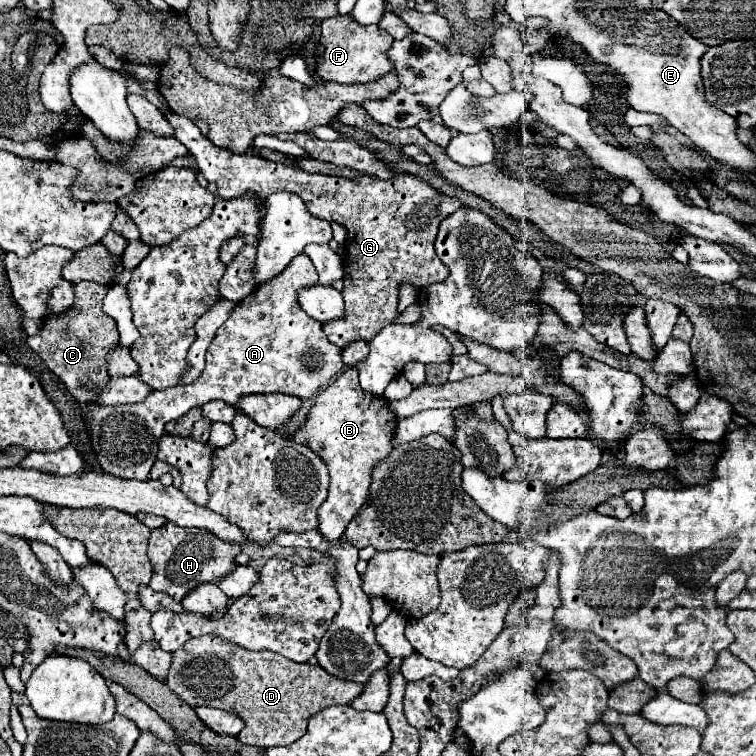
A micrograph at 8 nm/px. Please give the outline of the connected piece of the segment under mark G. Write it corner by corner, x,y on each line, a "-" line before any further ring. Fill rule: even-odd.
175,112
165,114
165,118
175,128
173,136
183,142
195,158
203,176
217,184
219,198
235,198
247,190
255,192
261,200
277,190
297,192
313,216
327,218
329,222
347,228
343,256
345,316
323,324
323,330
333,344
345,348
353,340
369,342
381,328
397,320
397,288
401,282
411,282
415,288
422,289
449,276
449,270
437,258
433,244
439,222
463,204
457,198
441,194
425,180
411,174
395,174
389,180
367,174
357,178
309,174
297,166
265,160
259,154
233,154
219,148
201,134
193,120
177,116

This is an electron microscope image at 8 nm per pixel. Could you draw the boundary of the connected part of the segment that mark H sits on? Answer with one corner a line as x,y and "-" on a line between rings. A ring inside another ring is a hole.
163,524
161,528
151,530
149,536
147,556
153,566
153,578
149,586
181,602
193,588
207,582
219,582
225,578
225,574
233,572
237,554
241,554
241,544
225,544
225,540
217,540
217,536
201,528
179,528
175,524

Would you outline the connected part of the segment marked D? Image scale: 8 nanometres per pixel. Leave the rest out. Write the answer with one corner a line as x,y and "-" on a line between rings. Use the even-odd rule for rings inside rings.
205,634
173,652
167,674
169,688
190,706
233,710
245,720
239,740
251,746
289,746
307,732
307,722
329,706
349,706
365,684
331,676
321,666
297,664
281,654
249,652
241,646

